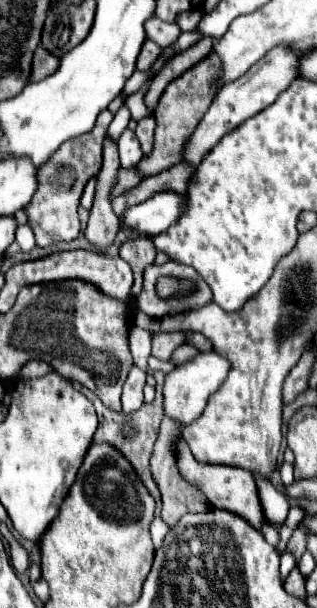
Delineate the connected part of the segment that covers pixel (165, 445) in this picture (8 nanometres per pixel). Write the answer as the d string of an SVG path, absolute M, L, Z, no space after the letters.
M164 418L158 442L154 446L154 454L150 458L152 478L156 480L156 484L160 488L160 494L162 494L162 520L168 526L174 526L188 512L208 512L210 510L210 502L206 500L206 496L198 488L190 488L190 484L180 476L180 472L176 468L176 462L174 462L174 440L178 438L178 430L180 430L178 422L174 422L170 418Z

